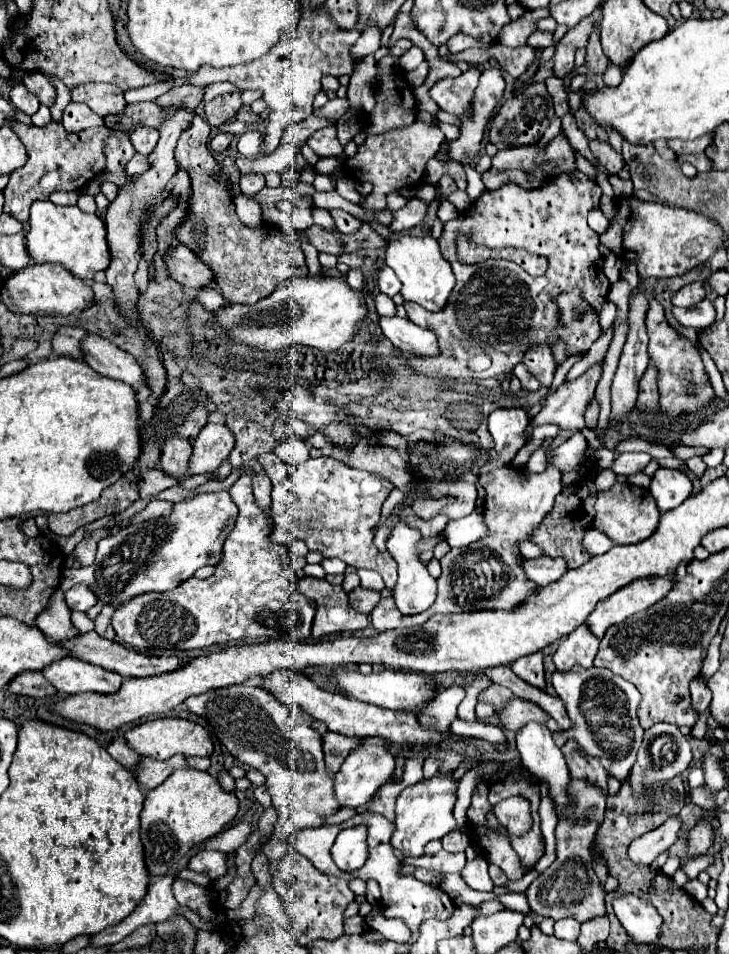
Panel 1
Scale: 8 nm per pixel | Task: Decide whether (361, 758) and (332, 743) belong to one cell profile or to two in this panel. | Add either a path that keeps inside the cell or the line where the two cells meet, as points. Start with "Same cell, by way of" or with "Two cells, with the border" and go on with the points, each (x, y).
Two cells, with the border (334, 775), (340, 770), (345, 758), (354, 749), (358, 748), (360, 739)

